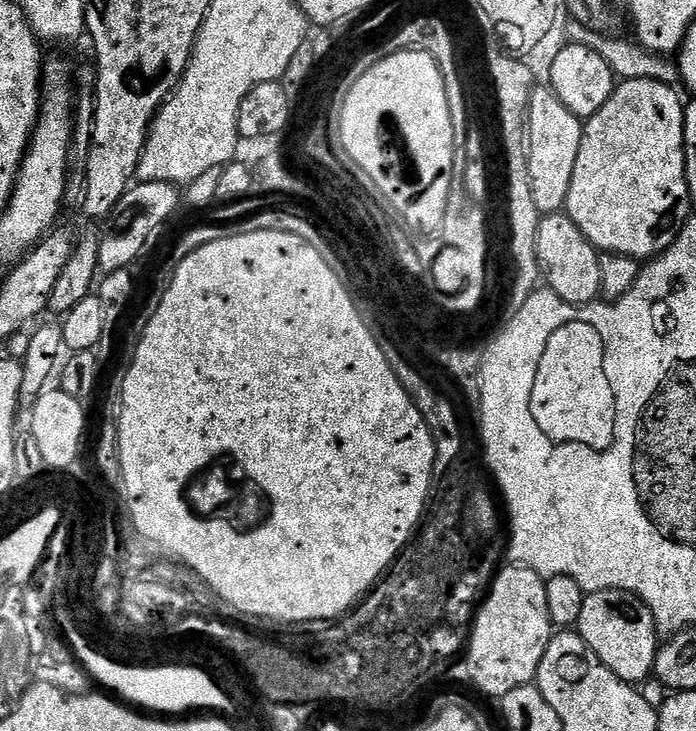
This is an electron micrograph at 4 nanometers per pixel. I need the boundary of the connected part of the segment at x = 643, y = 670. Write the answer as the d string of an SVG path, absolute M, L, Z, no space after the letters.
M622 590L587 593L582 602L582 614L578 614L574 628L580 633L586 646L590 646L590 650L598 654L600 663L618 674L622 682L640 686L653 675L658 647L656 620L646 602L642 602L634 594Z

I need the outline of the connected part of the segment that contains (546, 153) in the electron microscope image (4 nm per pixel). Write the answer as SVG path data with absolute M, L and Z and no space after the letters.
M533 87L528 103L528 173L530 194L534 194L534 206L542 214L559 212L568 203L570 178L574 178L574 162L578 162L578 150L582 146L584 124L558 98L551 87Z

